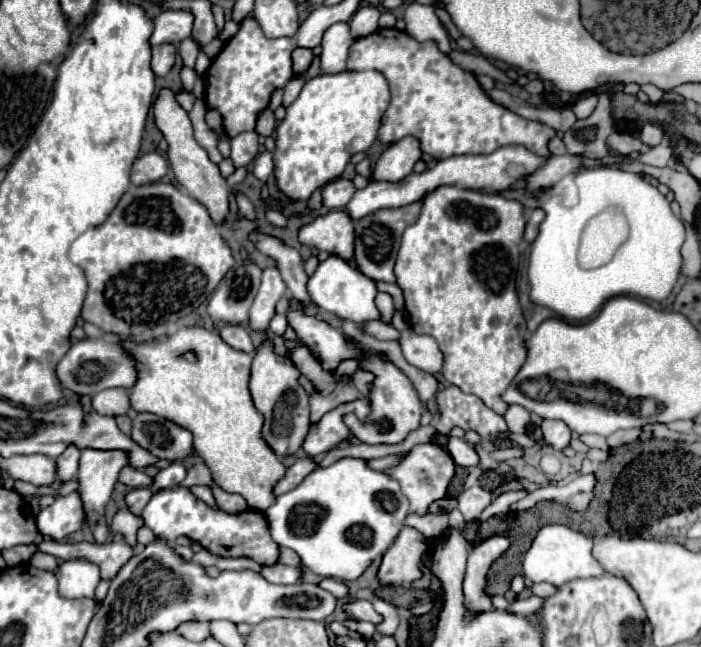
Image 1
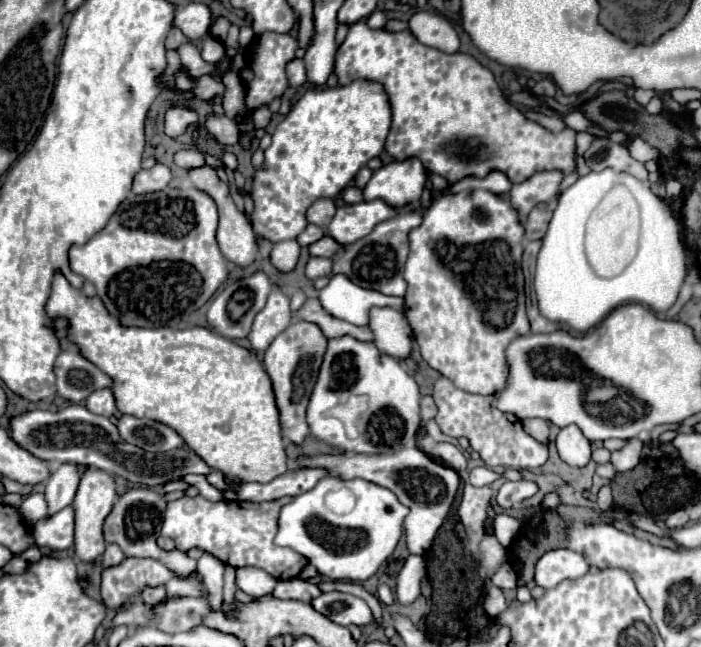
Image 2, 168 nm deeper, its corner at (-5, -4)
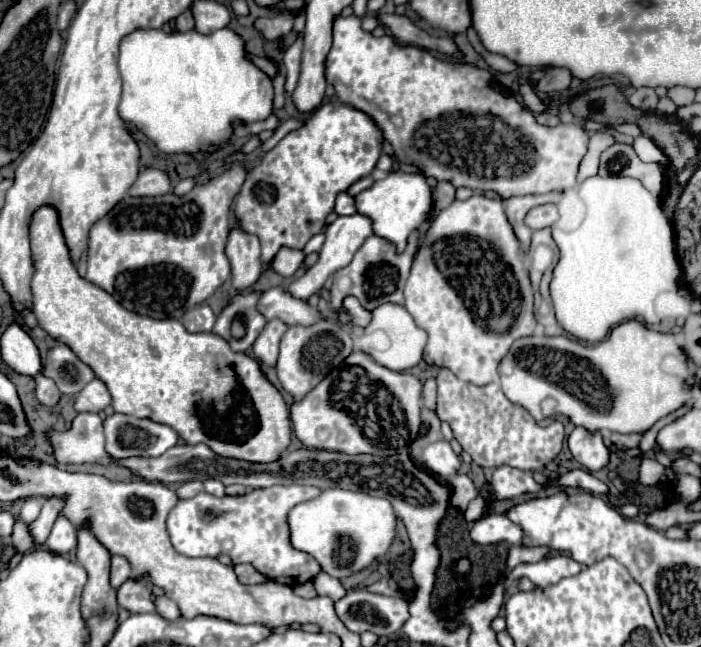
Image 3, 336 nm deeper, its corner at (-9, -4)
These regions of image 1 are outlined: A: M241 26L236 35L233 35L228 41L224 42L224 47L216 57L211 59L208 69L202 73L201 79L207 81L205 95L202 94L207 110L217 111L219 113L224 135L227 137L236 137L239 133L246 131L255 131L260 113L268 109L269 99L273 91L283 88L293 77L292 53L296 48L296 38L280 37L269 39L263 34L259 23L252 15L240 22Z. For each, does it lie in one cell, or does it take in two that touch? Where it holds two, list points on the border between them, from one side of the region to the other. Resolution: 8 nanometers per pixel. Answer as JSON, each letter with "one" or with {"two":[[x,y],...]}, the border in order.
{"A":"one"}

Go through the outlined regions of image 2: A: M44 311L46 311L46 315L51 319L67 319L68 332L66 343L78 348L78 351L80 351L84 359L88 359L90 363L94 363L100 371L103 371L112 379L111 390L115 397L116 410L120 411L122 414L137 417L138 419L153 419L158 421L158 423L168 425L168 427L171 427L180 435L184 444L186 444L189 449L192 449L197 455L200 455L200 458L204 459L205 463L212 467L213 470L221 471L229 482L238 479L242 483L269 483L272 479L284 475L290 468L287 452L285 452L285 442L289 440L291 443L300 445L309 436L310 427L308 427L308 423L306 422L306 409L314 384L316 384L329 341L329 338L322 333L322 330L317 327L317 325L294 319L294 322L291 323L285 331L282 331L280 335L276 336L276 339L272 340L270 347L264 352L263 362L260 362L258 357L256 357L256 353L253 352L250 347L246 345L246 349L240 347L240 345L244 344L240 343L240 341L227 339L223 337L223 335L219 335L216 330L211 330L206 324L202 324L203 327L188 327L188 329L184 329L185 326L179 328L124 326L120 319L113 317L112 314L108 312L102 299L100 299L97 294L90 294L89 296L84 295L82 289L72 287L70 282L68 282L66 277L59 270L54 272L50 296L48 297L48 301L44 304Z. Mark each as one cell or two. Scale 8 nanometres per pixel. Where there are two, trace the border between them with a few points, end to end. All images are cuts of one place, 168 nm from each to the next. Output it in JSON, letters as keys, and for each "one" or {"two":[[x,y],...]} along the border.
{"A":{"two":[[263,362],[263,368],[271,380],[275,405],[279,410],[281,435],[286,440]]}}

